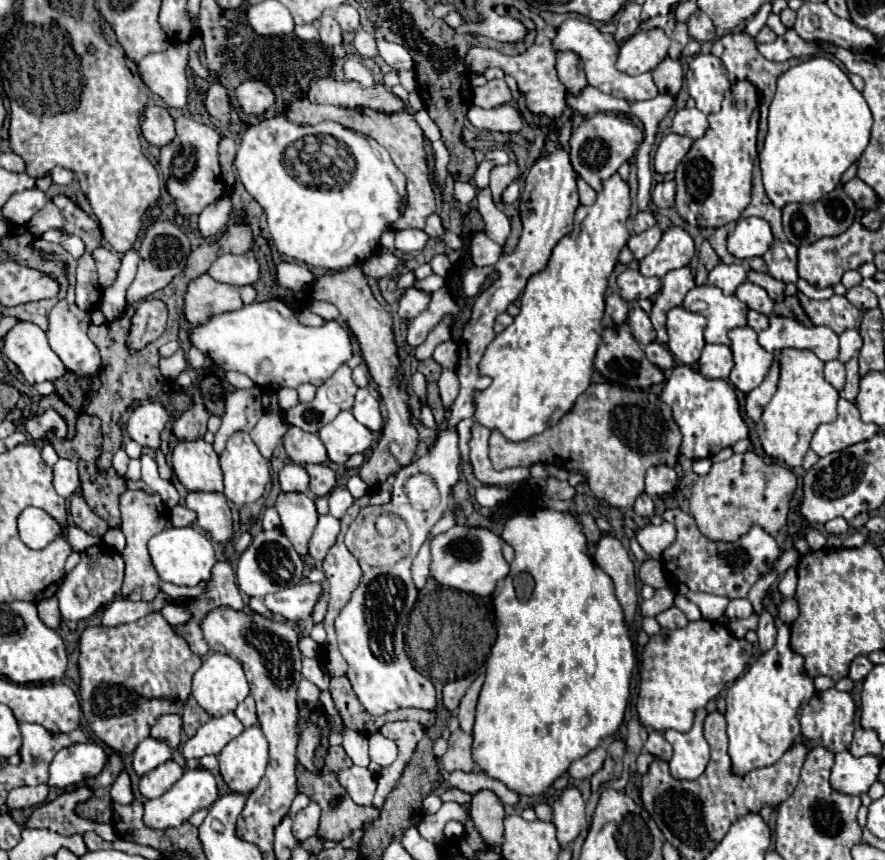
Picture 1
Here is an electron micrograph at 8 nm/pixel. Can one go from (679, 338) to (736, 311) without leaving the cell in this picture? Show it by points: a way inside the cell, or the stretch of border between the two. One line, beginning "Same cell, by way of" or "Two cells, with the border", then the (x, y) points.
Two cells, with the border (682, 305), (686, 310), (690, 310), (690, 312), (697, 312), (698, 314), (702, 314), (702, 316), (706, 318), (707, 324), (703, 335), (707, 343)

